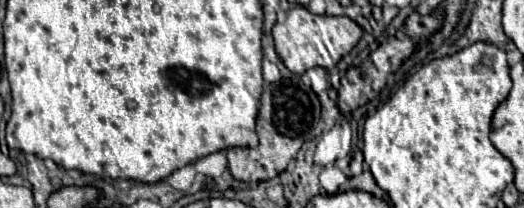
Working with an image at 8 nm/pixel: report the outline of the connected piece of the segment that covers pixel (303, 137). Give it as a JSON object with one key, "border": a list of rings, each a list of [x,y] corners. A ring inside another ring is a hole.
{"border":[[[298,76],[290,80],[280,80],[276,84],[266,84],[260,98],[260,112],[256,120],[256,134],[260,144],[256,148],[228,148],[228,168],[230,174],[240,182],[262,182],[272,180],[286,170],[290,160],[298,154],[304,142],[312,140],[314,118],[320,114],[320,102],[312,88],[308,88]]]}

